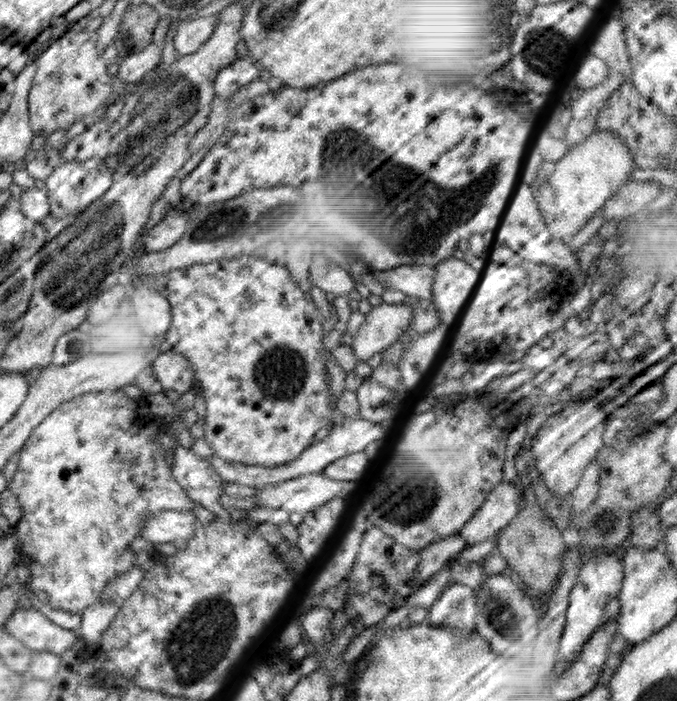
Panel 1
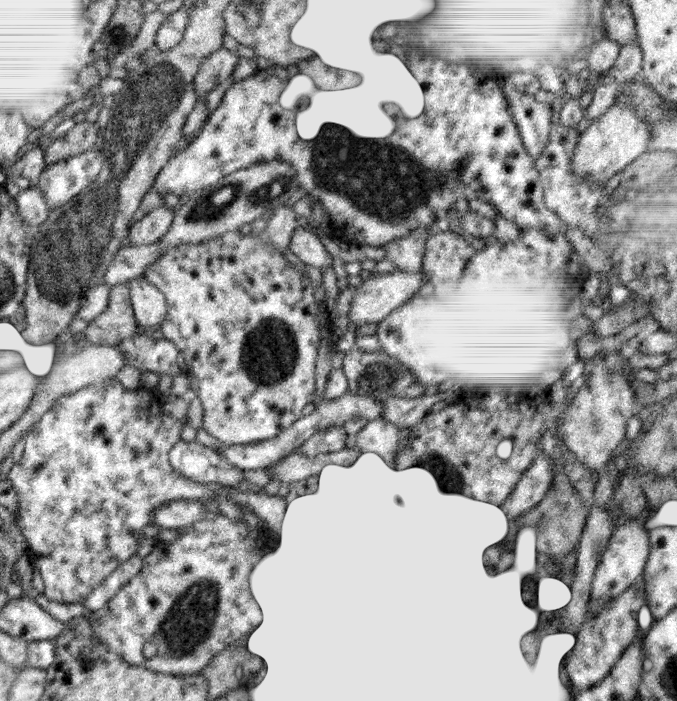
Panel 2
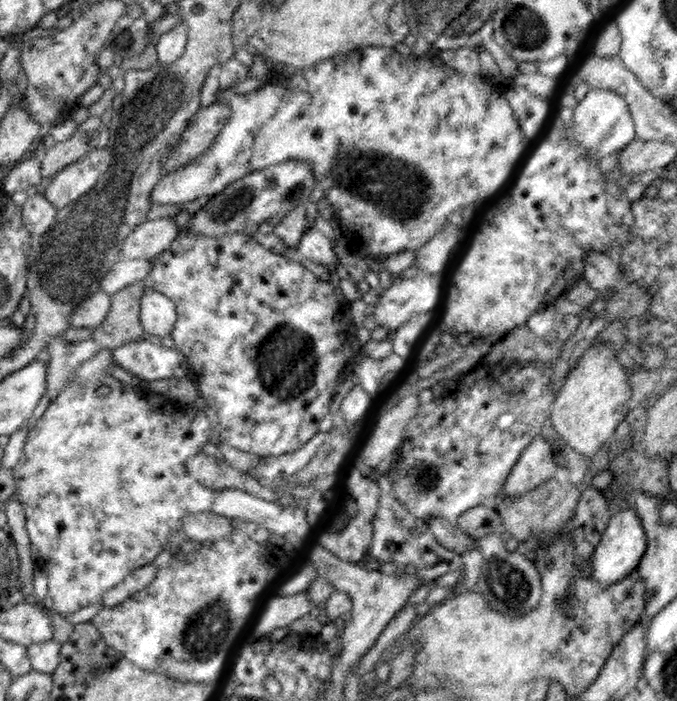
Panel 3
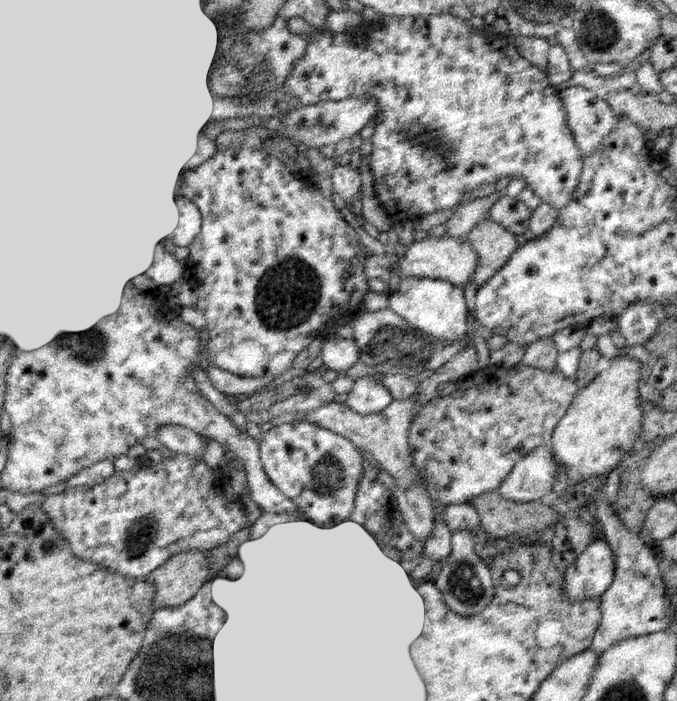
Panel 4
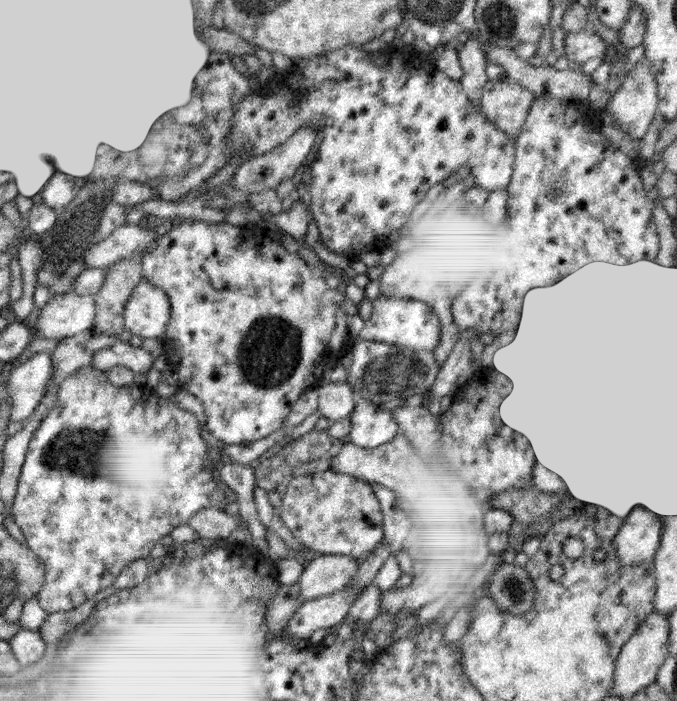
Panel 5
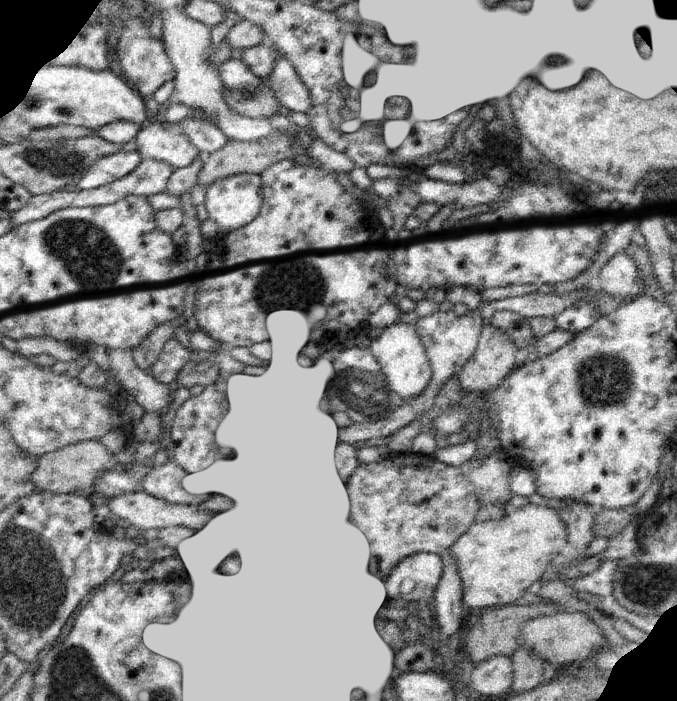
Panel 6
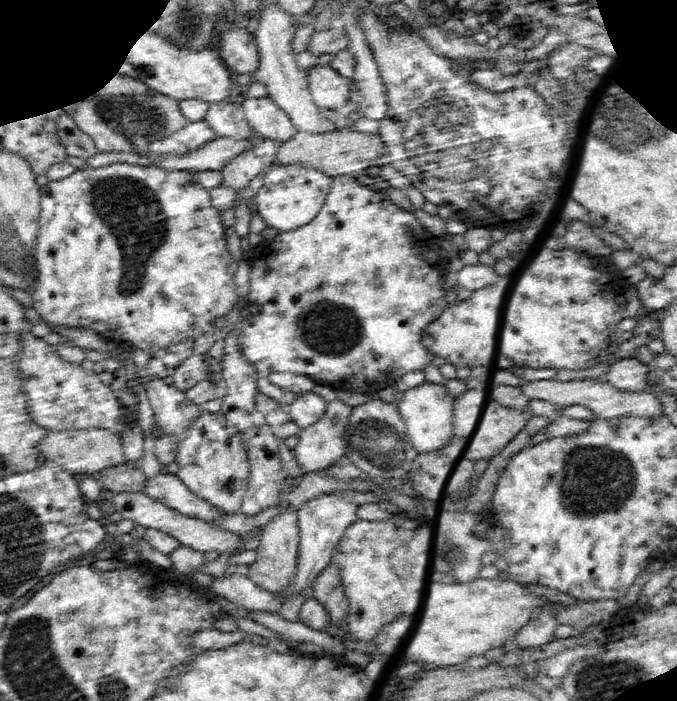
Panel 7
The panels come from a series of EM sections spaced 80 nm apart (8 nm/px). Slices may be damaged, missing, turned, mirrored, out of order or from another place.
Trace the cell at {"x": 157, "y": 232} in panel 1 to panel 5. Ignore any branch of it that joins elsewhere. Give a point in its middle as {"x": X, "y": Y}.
{"x": 127, "y": 239}

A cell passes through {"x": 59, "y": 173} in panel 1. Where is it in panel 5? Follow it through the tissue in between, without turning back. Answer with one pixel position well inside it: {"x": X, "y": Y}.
{"x": 63, "y": 187}

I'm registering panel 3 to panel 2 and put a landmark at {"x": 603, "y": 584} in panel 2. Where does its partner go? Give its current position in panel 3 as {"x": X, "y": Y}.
{"x": 595, "y": 579}

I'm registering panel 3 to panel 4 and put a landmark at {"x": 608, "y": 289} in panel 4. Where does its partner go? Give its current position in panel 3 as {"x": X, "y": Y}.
{"x": 567, "y": 260}

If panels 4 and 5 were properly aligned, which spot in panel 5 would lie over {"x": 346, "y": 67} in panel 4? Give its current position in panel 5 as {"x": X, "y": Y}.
{"x": 268, "y": 118}

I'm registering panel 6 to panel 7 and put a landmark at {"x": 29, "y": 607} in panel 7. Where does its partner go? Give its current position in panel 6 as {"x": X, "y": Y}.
{"x": 64, "y": 636}

